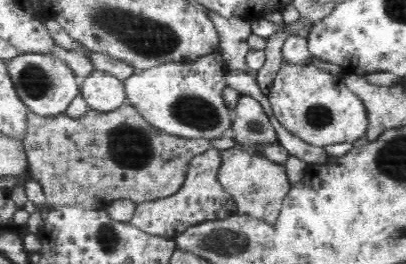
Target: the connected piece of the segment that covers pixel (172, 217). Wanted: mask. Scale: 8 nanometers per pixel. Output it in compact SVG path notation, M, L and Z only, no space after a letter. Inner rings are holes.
M211 148L203 155L195 156L189 165L184 187L175 195L164 197L162 200L137 204L135 214L129 219L129 223L149 235L173 240L193 225L238 215L233 197L225 191L218 180L218 171L222 164L221 152L220 149Z

